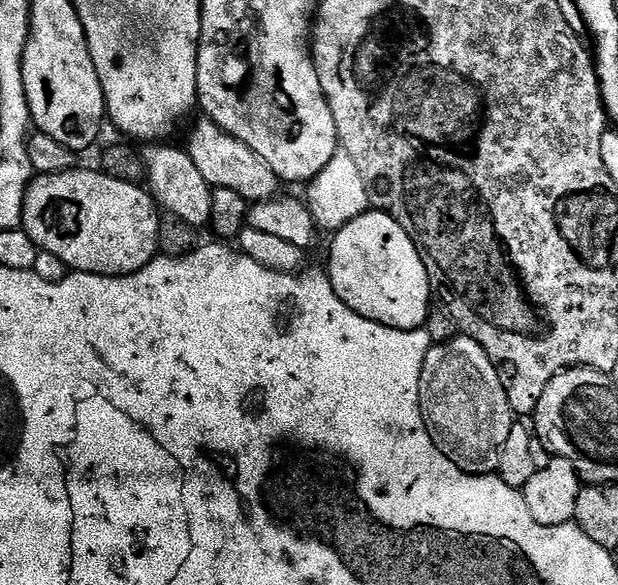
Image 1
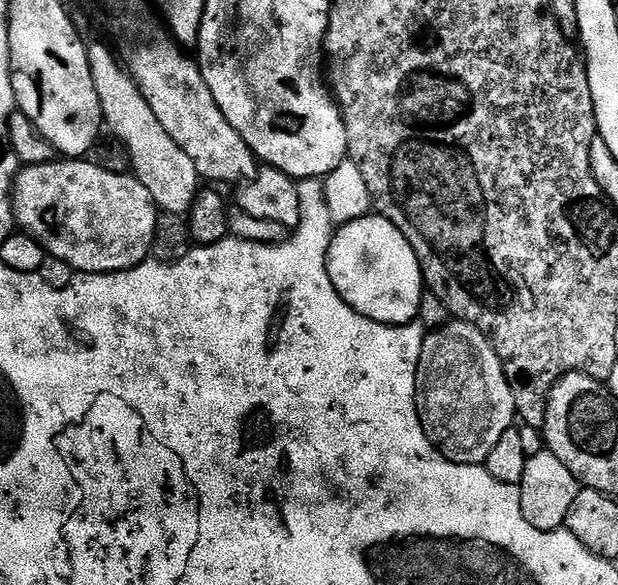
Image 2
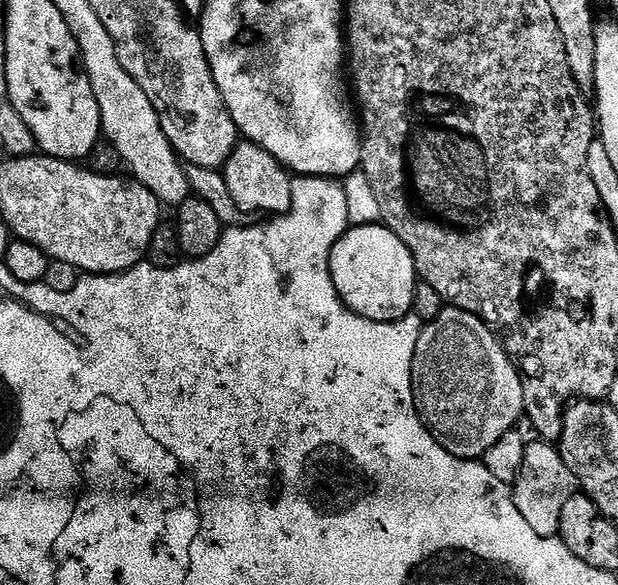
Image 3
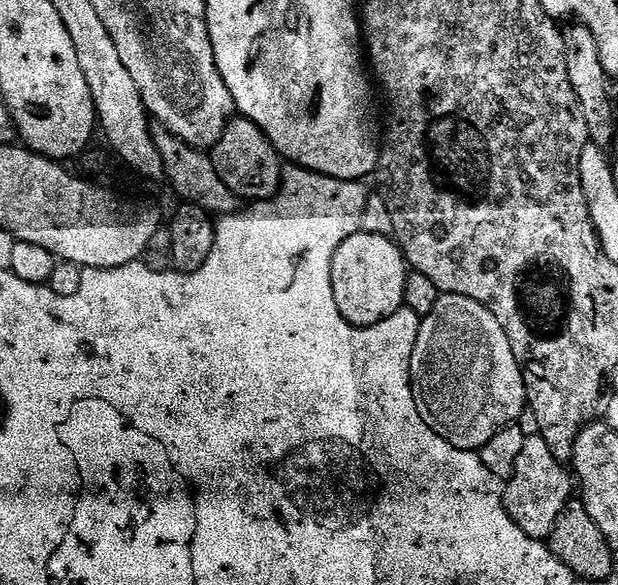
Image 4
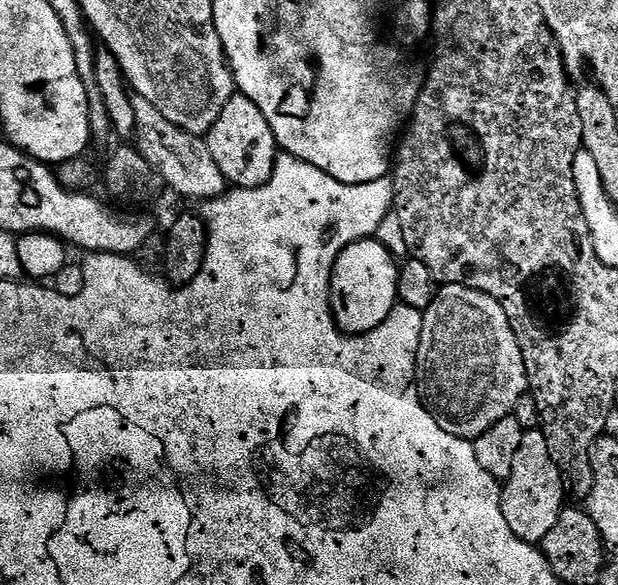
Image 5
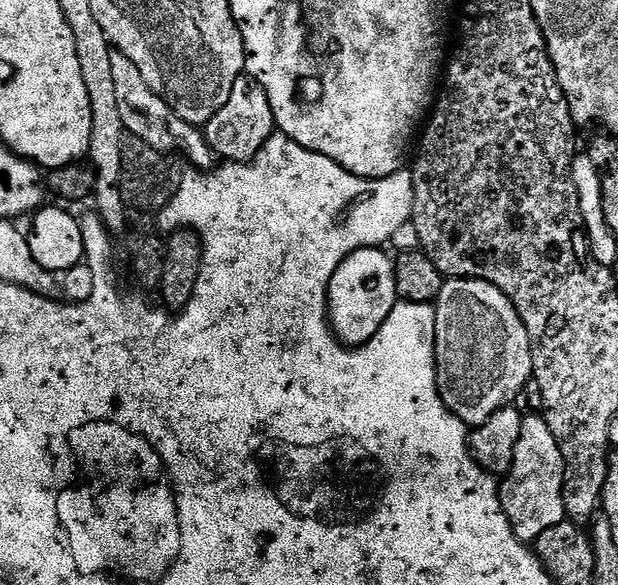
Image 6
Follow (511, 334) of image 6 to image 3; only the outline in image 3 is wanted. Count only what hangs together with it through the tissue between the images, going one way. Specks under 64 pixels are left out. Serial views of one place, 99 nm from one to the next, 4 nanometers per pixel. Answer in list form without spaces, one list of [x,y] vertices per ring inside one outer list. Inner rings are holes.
[[[445,306],[438,318],[427,321],[421,327],[418,346],[414,346],[412,393],[420,421],[446,451],[463,460],[483,458],[486,450],[490,450],[502,434],[513,431],[524,415],[522,373],[506,354],[499,336],[482,317],[451,306]]]

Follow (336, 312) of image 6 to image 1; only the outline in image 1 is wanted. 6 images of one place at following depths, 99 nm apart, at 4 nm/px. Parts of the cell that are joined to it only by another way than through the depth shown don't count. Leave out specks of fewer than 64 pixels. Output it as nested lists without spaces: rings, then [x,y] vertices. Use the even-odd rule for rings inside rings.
[[[369,210],[354,218],[344,228],[337,231],[331,238],[332,253],[328,256],[326,271],[328,279],[332,282],[332,289],[338,294],[354,314],[366,318],[370,322],[378,322],[387,328],[397,328],[413,332],[415,328],[424,328],[428,323],[430,307],[428,303],[433,303],[432,287],[426,274],[426,266],[422,266],[422,258],[414,246],[414,242],[390,218],[385,212]]]

